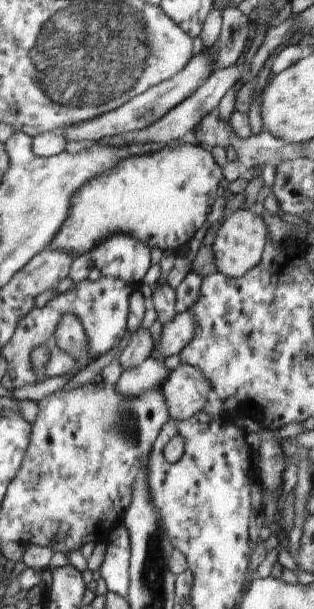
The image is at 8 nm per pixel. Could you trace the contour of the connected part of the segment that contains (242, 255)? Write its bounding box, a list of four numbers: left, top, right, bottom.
[212,208,268,278]

